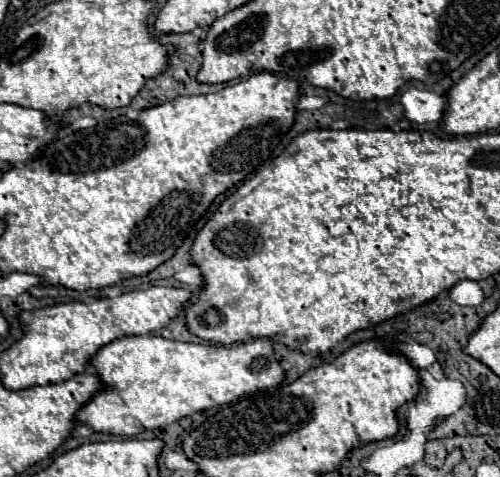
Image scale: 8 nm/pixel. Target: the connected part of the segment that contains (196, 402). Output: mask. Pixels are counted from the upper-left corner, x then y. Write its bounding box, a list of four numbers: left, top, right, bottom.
[78,335,286,437]

